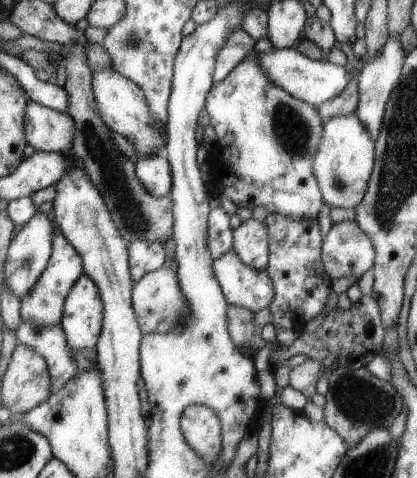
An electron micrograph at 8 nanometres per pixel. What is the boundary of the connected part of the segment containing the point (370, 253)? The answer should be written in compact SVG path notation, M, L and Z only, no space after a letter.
M355 220L332 223L324 236L322 264L333 278L341 275L360 279L375 266L376 256L375 242Z

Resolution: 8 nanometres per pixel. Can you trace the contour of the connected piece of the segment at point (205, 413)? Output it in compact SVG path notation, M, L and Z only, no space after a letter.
M204 405L187 406L180 421L183 433L192 447L208 462L216 462L223 450L222 420L216 410Z

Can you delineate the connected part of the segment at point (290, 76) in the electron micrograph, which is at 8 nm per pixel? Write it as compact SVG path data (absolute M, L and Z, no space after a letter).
M296 47L275 49L268 53L260 53L260 66L263 66L264 72L268 75L268 80L274 86L279 86L282 90L287 90L292 96L307 102L312 106L322 105L323 102L336 96L340 96L343 90L347 88L348 81L353 76L353 72L348 72L345 66L326 62L318 62L315 59L303 55Z

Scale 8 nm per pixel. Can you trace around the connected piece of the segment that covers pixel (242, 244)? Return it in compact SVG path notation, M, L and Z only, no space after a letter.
M251 217L233 231L232 250L254 270L265 270L270 258L270 246L268 227L264 221Z

